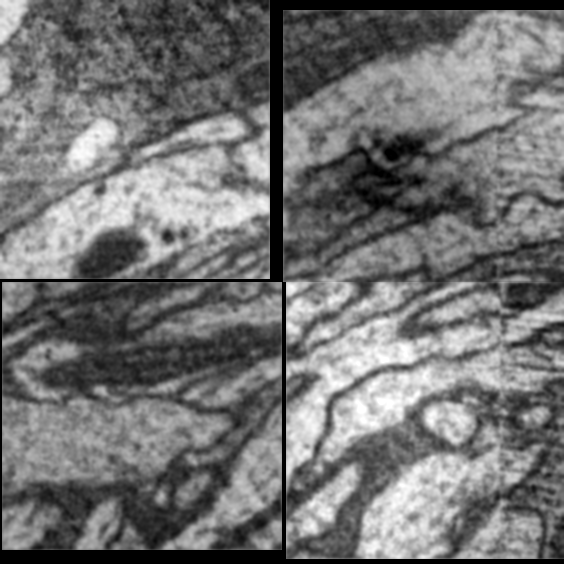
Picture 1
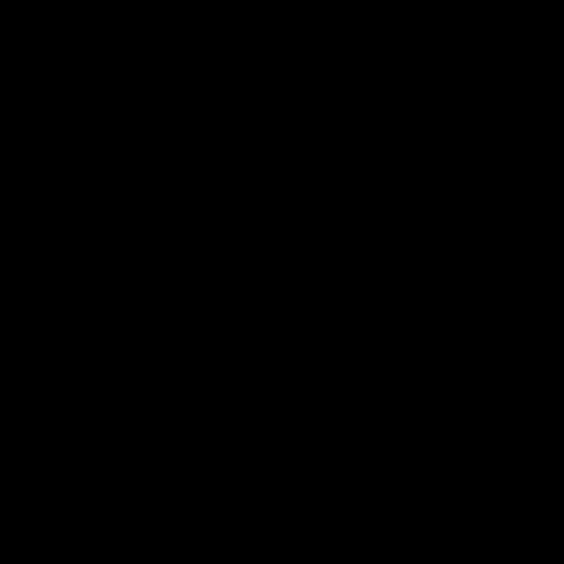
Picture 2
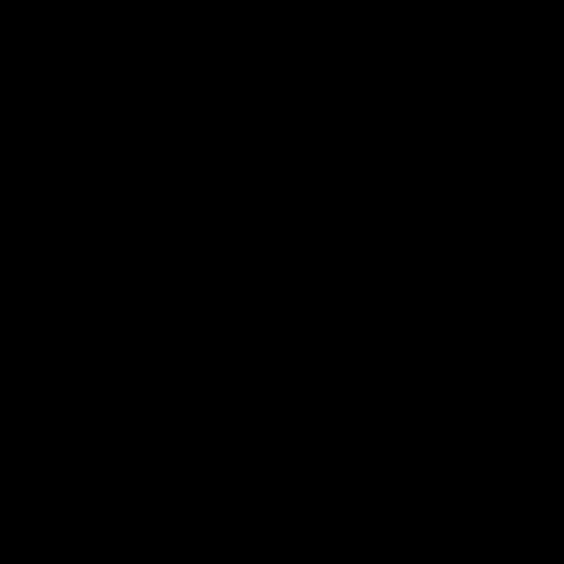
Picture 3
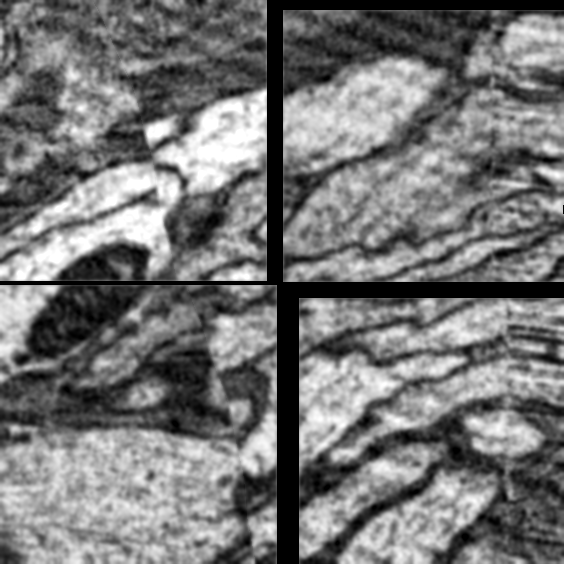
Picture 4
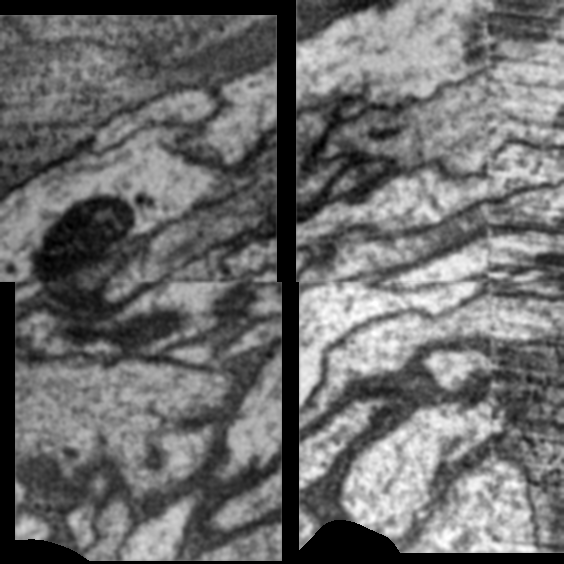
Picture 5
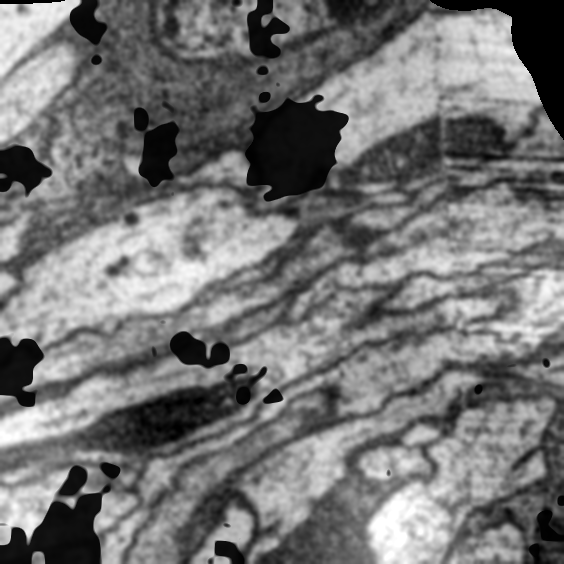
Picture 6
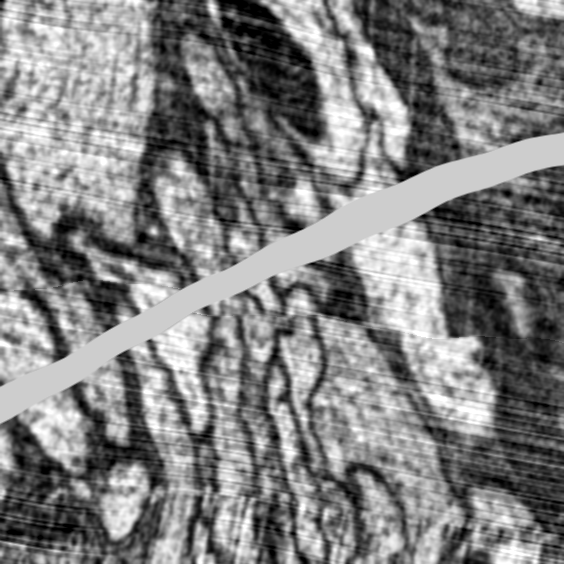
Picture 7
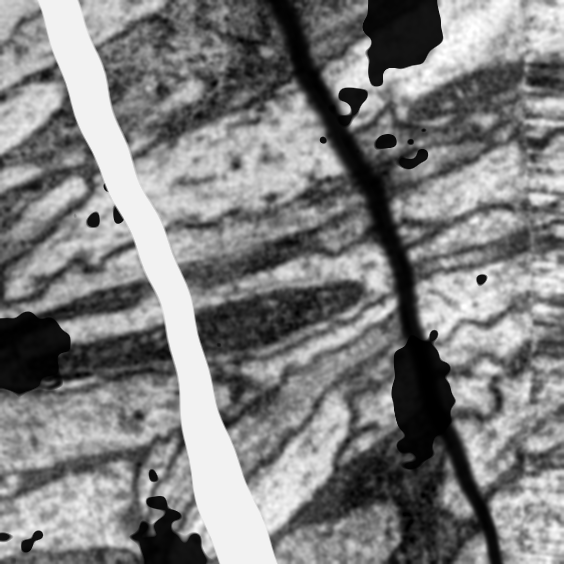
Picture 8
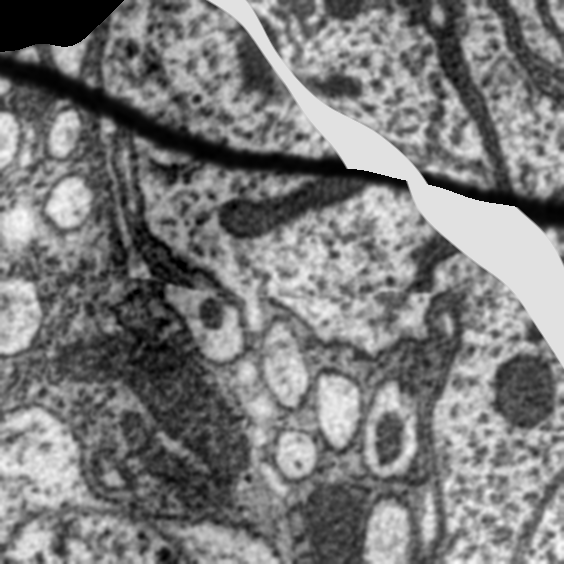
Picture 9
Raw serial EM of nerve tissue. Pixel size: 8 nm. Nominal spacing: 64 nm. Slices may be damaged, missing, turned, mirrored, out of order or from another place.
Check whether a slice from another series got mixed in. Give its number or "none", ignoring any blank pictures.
9

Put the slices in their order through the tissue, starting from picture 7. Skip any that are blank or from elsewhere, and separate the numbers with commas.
7, 4, 5, 1, 8, 6

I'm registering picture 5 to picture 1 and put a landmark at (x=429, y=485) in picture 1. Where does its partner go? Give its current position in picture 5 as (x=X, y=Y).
(x=420, y=432)

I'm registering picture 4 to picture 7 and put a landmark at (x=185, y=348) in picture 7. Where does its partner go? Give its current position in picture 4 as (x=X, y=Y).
(x=357, y=391)

